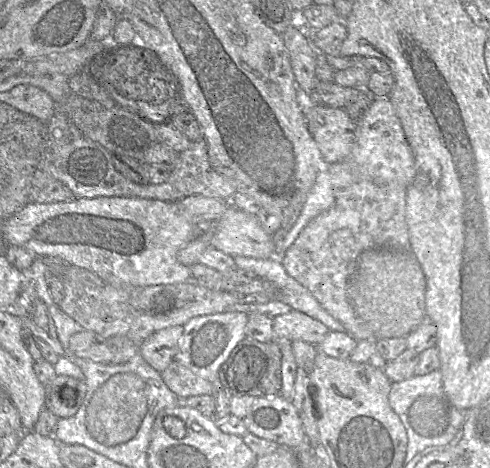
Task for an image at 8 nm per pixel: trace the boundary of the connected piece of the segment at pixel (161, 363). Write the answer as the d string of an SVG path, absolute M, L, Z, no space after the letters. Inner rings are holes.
M181 325L153 333L139 347L140 358L162 373L174 360L182 334Z

